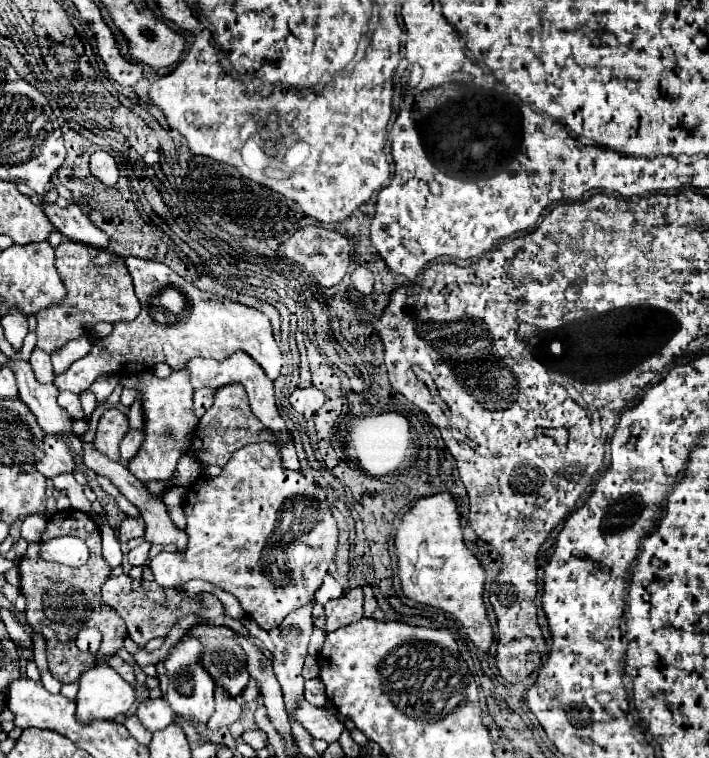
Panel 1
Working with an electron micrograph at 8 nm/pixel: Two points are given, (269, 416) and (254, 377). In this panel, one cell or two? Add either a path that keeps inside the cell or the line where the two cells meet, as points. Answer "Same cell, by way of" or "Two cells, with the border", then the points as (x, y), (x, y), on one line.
Same cell, by way of (268, 407)

